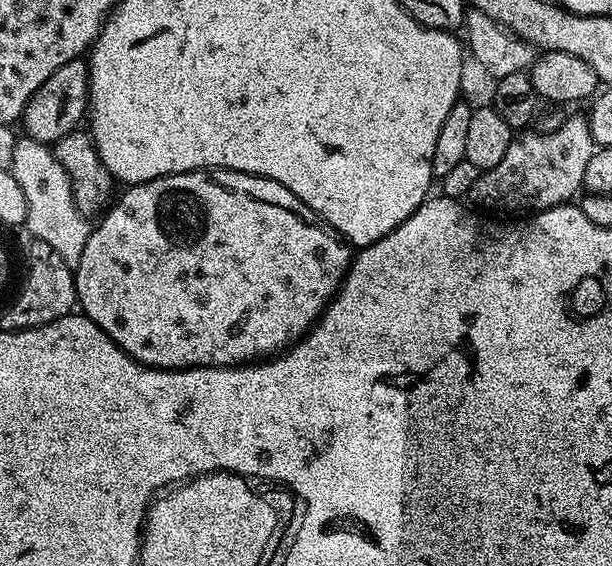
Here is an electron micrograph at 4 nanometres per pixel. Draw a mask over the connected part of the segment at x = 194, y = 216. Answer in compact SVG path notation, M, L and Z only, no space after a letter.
M197 169L195 173L173 173L155 181L146 181L143 185L131 185L125 192L126 194L122 198L119 196L107 208L104 216L97 222L99 225L95 224L90 230L90 238L80 255L80 263L76 267L74 274L74 286L78 292L76 301L80 309L82 305L81 312L85 316L92 318L126 354L130 357L135 357L141 365L149 365L151 369L195 369L201 365L241 365L253 362L255 359L266 359L271 355L283 352L287 347L293 345L295 341L305 337L310 332L314 322L322 316L326 306L330 304L334 294L337 293L338 287L342 283L342 278L345 277L347 269L350 268L352 260L351 246L339 234L327 228L299 197L292 195L292 191L288 191L288 187L284 187L267 177L256 177L253 173L237 173L231 169Z

